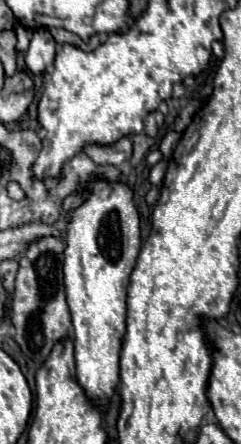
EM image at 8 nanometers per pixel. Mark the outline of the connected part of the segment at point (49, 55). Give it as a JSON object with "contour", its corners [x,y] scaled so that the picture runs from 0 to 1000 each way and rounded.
{"contour":[[[158,65],[133,79],[116,119],[108,119],[108,151],[124,164],[174,164],[216,137],[232,119],[232,92],[199,65]]]}

